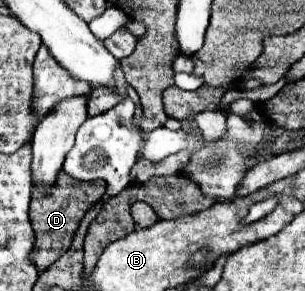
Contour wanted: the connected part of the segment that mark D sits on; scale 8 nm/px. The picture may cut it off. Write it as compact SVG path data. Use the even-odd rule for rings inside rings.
M63 170L59 172L59 178L55 180L55 186L47 190L47 194L31 194L31 208L29 208L29 220L35 230L35 248L31 252L31 262L37 266L39 272L47 270L55 260L59 260L71 246L73 234L79 228L79 222L83 214L95 206L105 194L105 182L81 182L75 178L69 178Z

